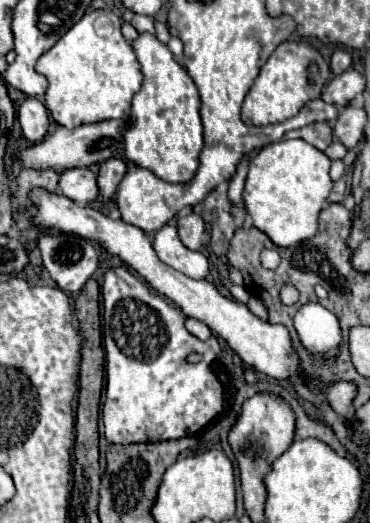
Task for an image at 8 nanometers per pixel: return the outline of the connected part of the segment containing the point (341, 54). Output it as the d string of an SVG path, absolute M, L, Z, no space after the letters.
M335 48L333 56L331 56L331 72L333 72L333 76L343 74L349 66L351 66L351 54L347 50L343 50L343 48Z

